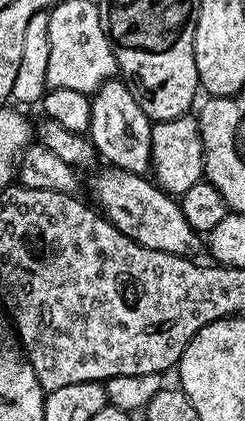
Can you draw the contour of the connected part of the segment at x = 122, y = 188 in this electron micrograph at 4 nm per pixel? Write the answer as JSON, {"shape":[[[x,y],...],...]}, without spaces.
{"shape":[[[100,166],[96,170],[92,176],[92,196],[97,200],[95,203],[99,211],[108,217],[108,221],[122,234],[126,234],[126,238],[150,250],[162,250],[175,256],[188,256],[199,244],[201,247],[201,237],[192,229],[190,222],[186,222],[179,203],[147,175],[111,166]]]}

